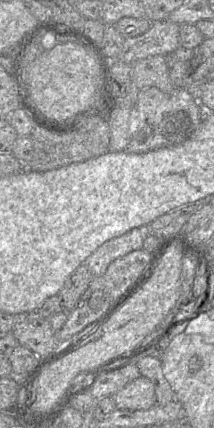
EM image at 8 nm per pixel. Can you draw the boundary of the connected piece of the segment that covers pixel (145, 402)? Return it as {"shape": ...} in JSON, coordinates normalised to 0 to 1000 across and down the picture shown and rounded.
{"shape":[[[673,879],[617,888],[523,928],[561,958],[687,958],[734,944],[724,902]]]}

